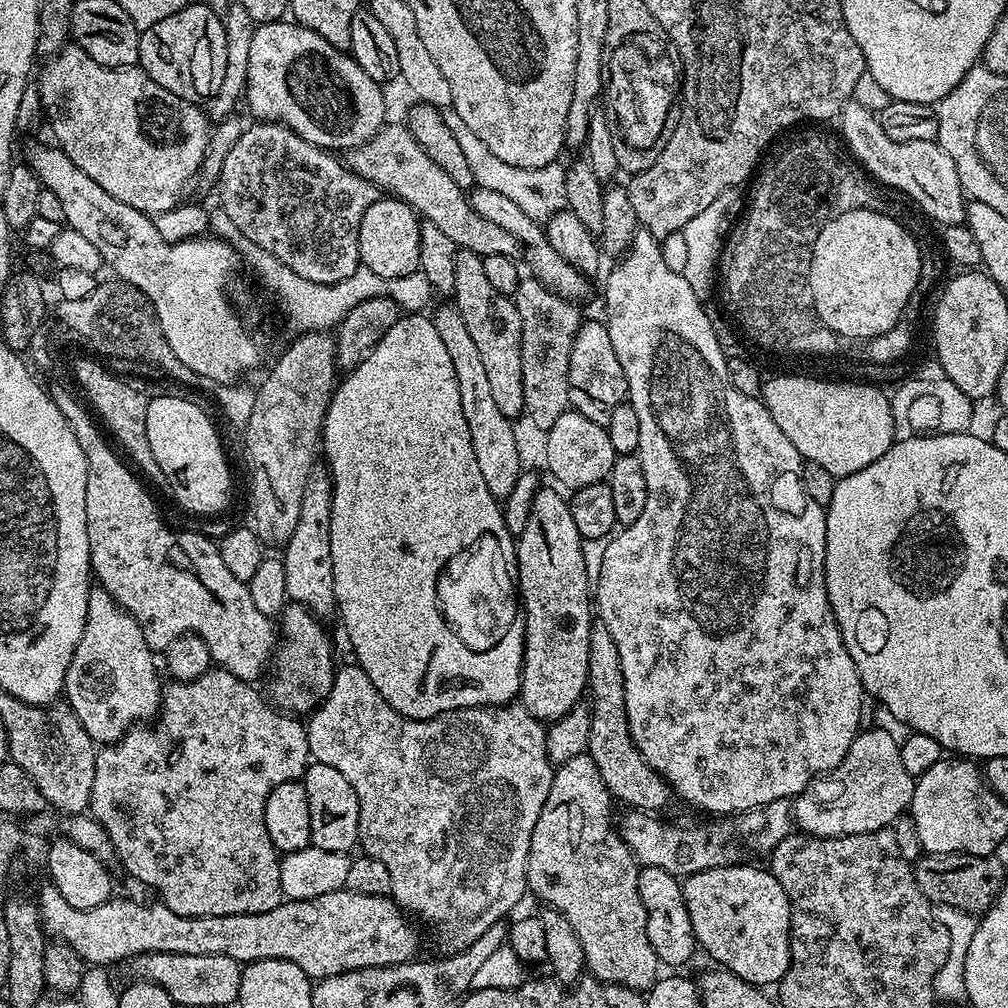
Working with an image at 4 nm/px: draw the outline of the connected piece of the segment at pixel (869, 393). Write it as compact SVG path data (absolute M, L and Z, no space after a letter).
M776 376L765 383L762 388L762 399L770 410L778 430L794 442L801 457L807 463L822 466L830 474L843 478L870 466L886 450L892 447L896 431L892 421L892 402L889 393L875 388L872 384L847 384L844 380L815 380L812 376Z

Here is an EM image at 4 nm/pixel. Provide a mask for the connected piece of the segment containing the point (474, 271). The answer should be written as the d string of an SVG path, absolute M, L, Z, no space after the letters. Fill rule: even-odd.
M457 251L454 262L454 290L451 299L456 305L458 314L462 314L462 319L466 321L466 331L470 333L470 338L475 342L482 358L482 363L486 369L486 375L490 382L494 403L498 405L498 410L506 414L509 418L519 418L525 415L524 411L524 387L522 386L522 322L516 309L516 301L512 296L504 296L498 290L494 290L490 278L486 275L484 257L466 252Z

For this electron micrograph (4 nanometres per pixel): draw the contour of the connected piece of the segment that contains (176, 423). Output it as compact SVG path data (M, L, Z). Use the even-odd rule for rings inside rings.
M152 396L148 401L146 410L146 438L150 438L150 450L154 450L154 458L160 467L162 480L172 487L172 492L176 495L176 500L188 512L220 512L228 504L228 491L232 488L232 476L228 473L228 460L224 457L224 448L220 445L220 436L216 433L216 428L212 425L212 420L195 404L192 400L183 400L180 396Z

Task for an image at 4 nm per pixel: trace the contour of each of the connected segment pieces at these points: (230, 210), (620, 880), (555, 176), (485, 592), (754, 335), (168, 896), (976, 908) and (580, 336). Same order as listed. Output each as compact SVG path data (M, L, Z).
M252 122L234 142L226 154L220 171L219 207L230 216L242 236L256 243L262 250L279 258L298 278L319 284L337 284L346 275L340 265L340 244L353 243L367 205L381 199L382 193L375 184L345 168L331 151L302 139L294 130L275 122Z
M587 754L570 758L566 763L559 765L553 771L550 794L546 794L546 806L542 806L542 814L538 814L538 822L534 826L534 834L530 838L530 854L528 855L528 892L536 895L541 905L558 910L566 914L566 922L574 926L574 934L578 934L578 942L582 942L584 951L584 962L587 971L604 984L623 984L624 987L633 990L647 990L656 983L658 979L658 961L654 954L654 946L650 946L650 938L646 934L646 910L642 906L642 898L638 894L638 865L632 856L632 851L622 842L619 831L614 827L614 816L612 820L612 807L614 801L608 793L608 787L602 782L594 762Z
M448 110L443 115L446 126L450 126L450 134L454 134L458 146L462 146L466 166L470 166L472 179L479 187L494 190L510 198L510 202L515 202L522 211L530 214L530 218L541 222L547 222L556 212L565 211L568 199L566 198L565 165L563 163L553 162L541 168L510 166L510 162L502 162L502 158L490 154L486 142L482 142L482 138L478 138L478 134L474 134L470 126L466 126L462 118L458 118L456 111Z
M404 314L400 321L378 342L378 346L365 358L358 367L351 369L348 376L337 383L332 401L328 403L328 412L324 415L324 430L322 433L322 452L328 455L326 467L332 477L332 513L330 514L330 558L334 562L334 590L336 591L336 606L338 616L344 619L344 628L348 631L348 640L352 643L352 652L356 655L355 663L374 682L378 694L386 698L386 702L394 710L398 710L409 720L433 720L444 712L459 708L491 708L493 706L507 706L520 695L520 674L524 671L524 613L522 601L518 595L518 561L515 551L510 550L514 538L508 533L504 525L504 513L497 497L490 494L482 473L478 471L478 458L474 458L474 446L470 442L470 430L466 426L466 418L462 415L462 398L458 394L458 382L454 374L454 366L450 362L450 354L446 354L446 346L442 346L442 338L438 338L438 330L434 330L431 319L424 314Z
M800 132L793 140L779 144L771 149L770 155L759 165L751 181L752 197L749 200L747 197L746 207L739 217L740 225L733 232L731 229L727 233L718 276L719 279L720 276L724 279L728 304L732 307L737 322L744 327L746 335L760 348L773 348L776 352L796 354L798 345L812 340L812 334L815 333L810 318L816 307L812 301L808 279L812 251L814 242L818 242L818 234L822 234L822 230L831 220L855 208L869 208L871 212L885 214L892 214L897 210L895 202L887 196L889 193L864 171L860 161L848 151L839 135L831 136L828 132Z
M219 666L213 667L211 670L204 672L198 678L193 680L178 680L169 683L163 689L162 699L160 702L160 711L155 717L154 723L151 726L133 726L124 733L122 739L116 741L115 744L110 744L101 747L96 753L96 765L94 766L94 784L92 788L92 801L90 805L90 815L93 816L102 826L102 830L110 838L112 843L112 851L115 859L120 859L120 864L129 873L131 879L142 882L145 889L157 892L159 903L165 904L170 910L174 910L174 914L182 914L183 916L229 916L230 914L262 914L266 910L274 910L285 899L284 891L280 885L280 862L281 857L278 855L275 846L270 842L270 834L266 834L266 822L264 821L264 803L270 794L270 790L274 790L274 786L278 786L282 782L290 782L291 780L300 780L304 775L304 769L310 763L310 753L308 750L308 729L303 723L299 724L299 719L293 718L289 713L273 706L266 702L255 692L253 685L246 680L239 680L234 674L230 674L226 669Z
M930 852L921 857L914 864L916 885L933 906L954 906L954 910L962 910L979 917L1000 895L1000 889L1005 887L1004 868L992 856L971 856L965 852Z
M596 320L581 323L576 331L574 346L570 356L570 374L568 375L568 402L575 411L581 412L590 422L607 425L610 414L625 403L628 394L628 383L622 374L618 354L610 342L607 323Z

